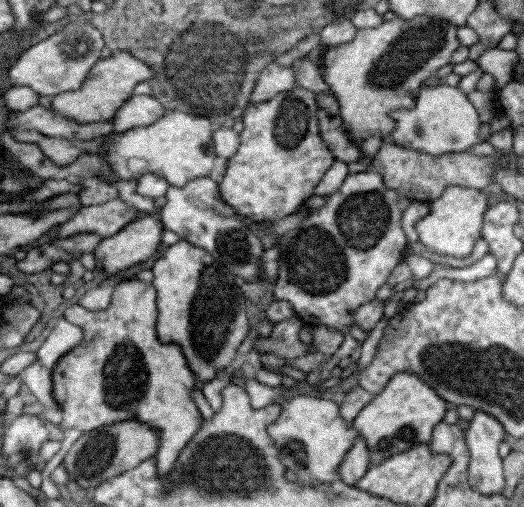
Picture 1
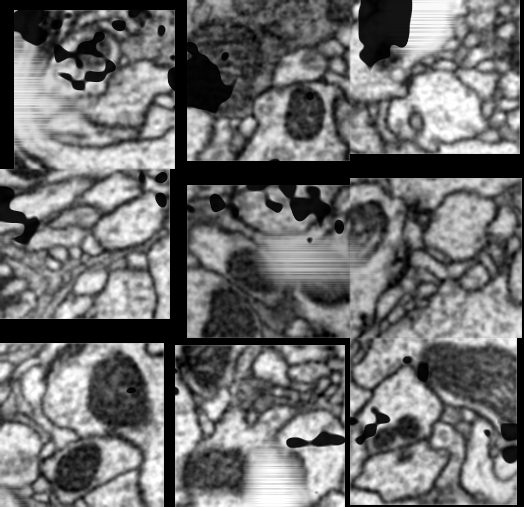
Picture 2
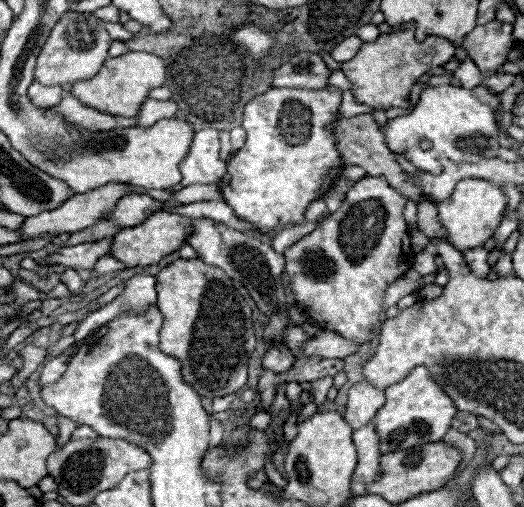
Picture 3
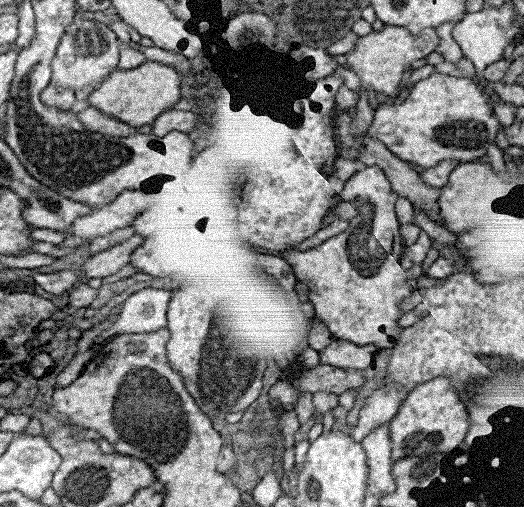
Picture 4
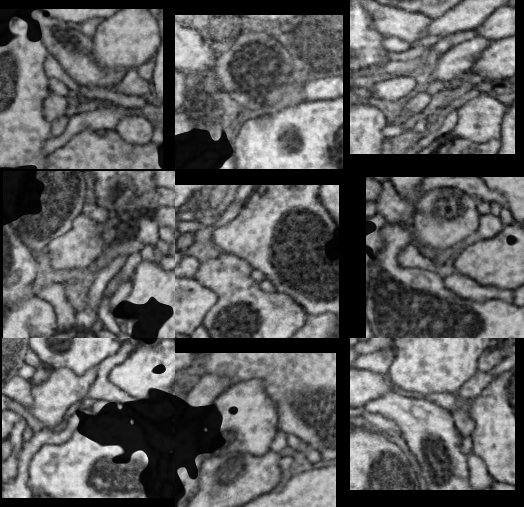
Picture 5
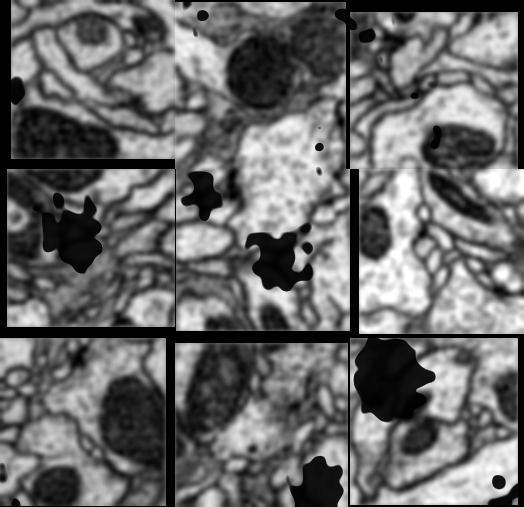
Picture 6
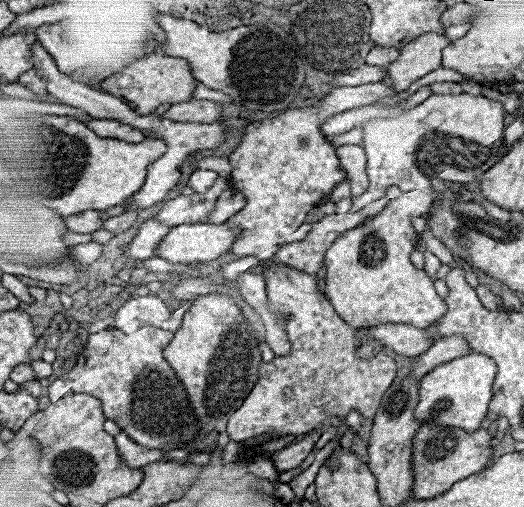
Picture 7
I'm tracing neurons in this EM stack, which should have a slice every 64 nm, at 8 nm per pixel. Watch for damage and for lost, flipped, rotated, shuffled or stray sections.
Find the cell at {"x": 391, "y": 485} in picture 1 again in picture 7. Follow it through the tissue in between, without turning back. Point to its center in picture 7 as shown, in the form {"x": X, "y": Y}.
{"x": 442, "y": 455}

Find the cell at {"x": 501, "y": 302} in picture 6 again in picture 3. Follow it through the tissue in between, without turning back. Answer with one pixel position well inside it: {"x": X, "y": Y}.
{"x": 487, "y": 341}

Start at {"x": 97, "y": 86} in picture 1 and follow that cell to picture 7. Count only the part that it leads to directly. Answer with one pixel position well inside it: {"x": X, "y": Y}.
{"x": 147, "y": 83}

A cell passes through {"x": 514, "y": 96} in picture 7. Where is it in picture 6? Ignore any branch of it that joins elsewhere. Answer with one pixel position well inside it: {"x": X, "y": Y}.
{"x": 510, "y": 94}

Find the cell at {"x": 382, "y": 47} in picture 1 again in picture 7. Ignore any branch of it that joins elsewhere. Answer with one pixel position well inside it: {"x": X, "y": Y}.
{"x": 423, "y": 56}

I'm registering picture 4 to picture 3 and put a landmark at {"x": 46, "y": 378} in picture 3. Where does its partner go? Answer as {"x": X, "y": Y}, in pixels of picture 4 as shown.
{"x": 55, "y": 388}

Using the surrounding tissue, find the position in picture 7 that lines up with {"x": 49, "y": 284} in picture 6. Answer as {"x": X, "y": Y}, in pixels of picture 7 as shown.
{"x": 35, "y": 289}

